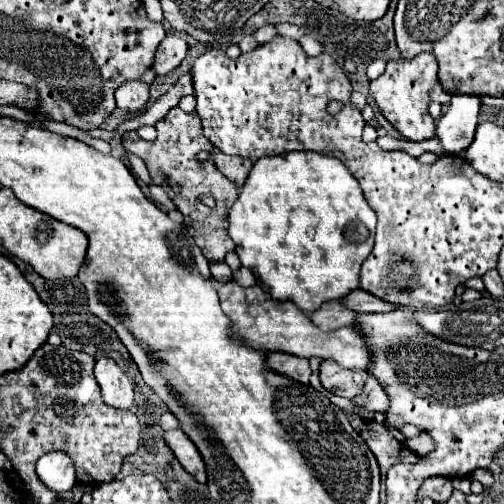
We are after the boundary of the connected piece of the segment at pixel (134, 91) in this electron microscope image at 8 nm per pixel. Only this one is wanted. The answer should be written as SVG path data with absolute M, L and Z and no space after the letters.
M131 80L117 88L115 100L117 100L117 108L123 112L131 112L131 114L143 112L149 100L149 86L141 84L139 80Z

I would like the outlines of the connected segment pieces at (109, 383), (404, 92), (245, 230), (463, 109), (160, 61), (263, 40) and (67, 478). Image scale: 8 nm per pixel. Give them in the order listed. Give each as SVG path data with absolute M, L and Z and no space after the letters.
M99 358L95 364L95 378L101 386L103 400L113 408L133 406L133 384L127 374L111 360Z
M419 54L411 60L399 58L387 62L383 76L371 82L371 94L381 110L381 114L393 124L393 128L411 142L421 142L435 138L435 122L429 114L429 92L437 84L437 60L433 54Z
M287 152L287 154L273 156L273 158L259 158L255 162L249 178L241 186L239 198L237 198L237 202L233 204L233 208L229 212L229 236L235 242L235 252L237 252L239 260L241 260L241 264L245 268L249 268L259 278L259 282L271 292L271 296L275 300L291 300L303 312L313 312L323 302L343 298L351 290L359 288L359 270L361 270L361 264L371 254L373 244L375 244L375 224L377 224L377 216L375 216L373 208L367 204L367 200L365 200L365 196L361 192L359 182L351 176L351 172L347 170L347 166L343 166L333 156L321 156L317 152Z
M455 94L451 98L447 112L437 122L437 138L447 154L459 154L469 148L475 138L479 106L481 100L477 96Z
M167 36L163 40L163 44L159 44L159 48L157 48L155 64L153 64L155 72L161 76L161 74L167 74L167 72L175 70L183 62L183 58L187 54L187 48L189 46L187 46L185 38L181 38L181 36Z
M269 24L269 26L263 26L263 28L255 30L253 36L255 36L255 40L257 40L259 44L267 44L267 42L271 42L271 40L277 36L277 28L275 28L273 24Z
M53 450L39 458L37 474L43 484L47 484L51 490L55 490L61 496L67 494L77 484L73 460L59 450Z

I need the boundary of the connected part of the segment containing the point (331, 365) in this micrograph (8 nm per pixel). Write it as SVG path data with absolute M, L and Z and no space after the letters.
M323 360L319 372L321 386L343 398L355 398L363 390L363 382L367 380L367 376L369 374L365 370L347 370L333 360Z

